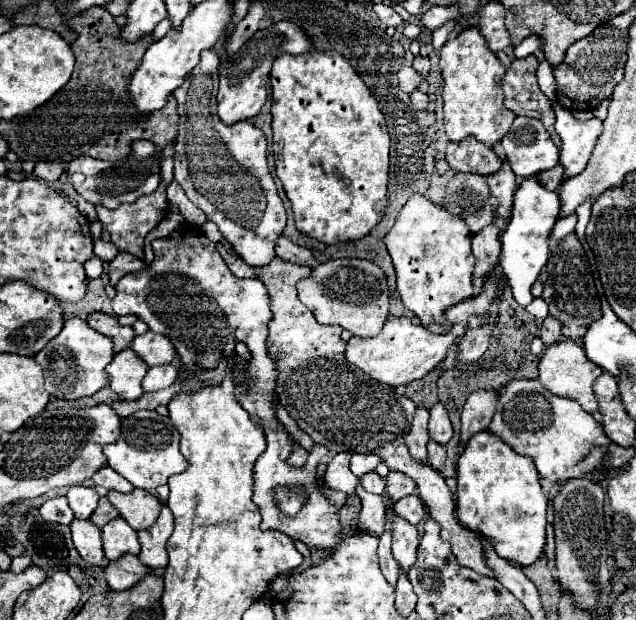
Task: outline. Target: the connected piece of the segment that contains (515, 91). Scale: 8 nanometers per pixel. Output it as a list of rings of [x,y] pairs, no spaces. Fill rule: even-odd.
[[[527,56],[523,60],[513,60],[505,78],[503,78],[503,94],[505,94],[505,106],[515,112],[517,116],[529,116],[539,118],[545,128],[549,130],[553,142],[559,140],[553,124],[555,124],[555,112],[551,108],[551,102],[537,86],[535,78],[535,56]]]

